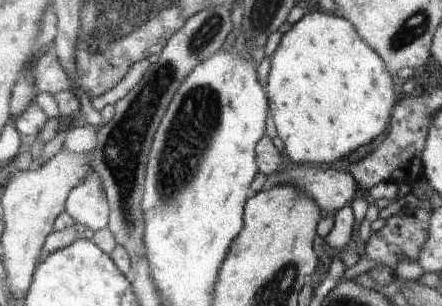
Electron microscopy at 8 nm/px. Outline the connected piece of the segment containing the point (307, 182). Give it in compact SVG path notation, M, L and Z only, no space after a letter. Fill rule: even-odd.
M300 166L290 172L276 172L268 176L267 186L290 184L303 190L325 213L335 213L347 207L360 194L354 175L348 169L305 169Z

